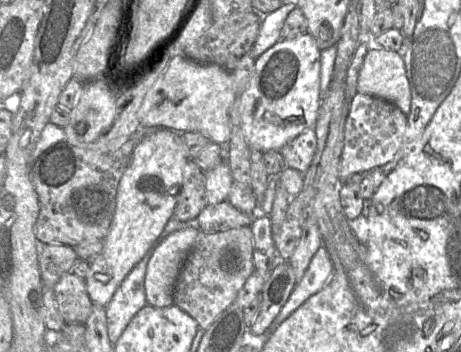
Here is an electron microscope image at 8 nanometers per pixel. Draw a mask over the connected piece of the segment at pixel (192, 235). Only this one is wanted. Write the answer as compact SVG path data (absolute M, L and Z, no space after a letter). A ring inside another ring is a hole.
M194 227L175 231L154 250L144 282L147 305L166 308L174 304L175 282L199 232Z

